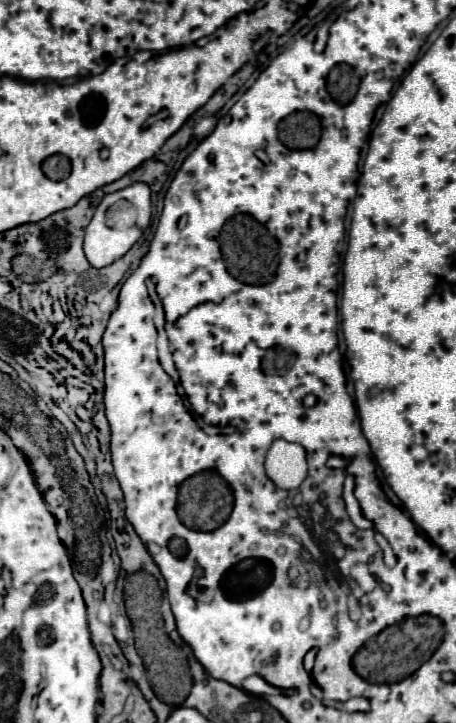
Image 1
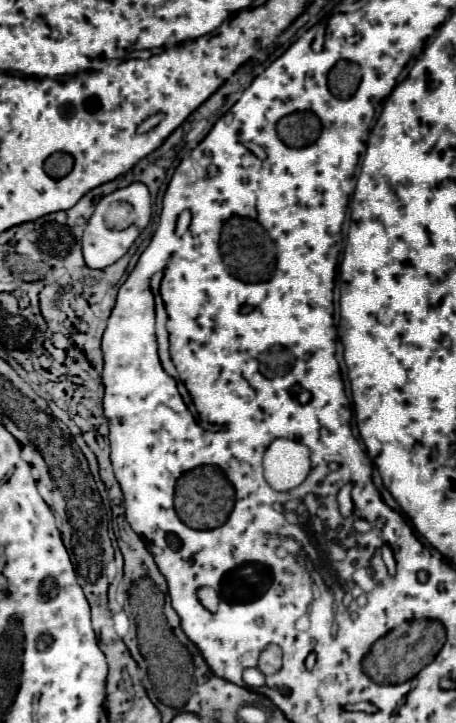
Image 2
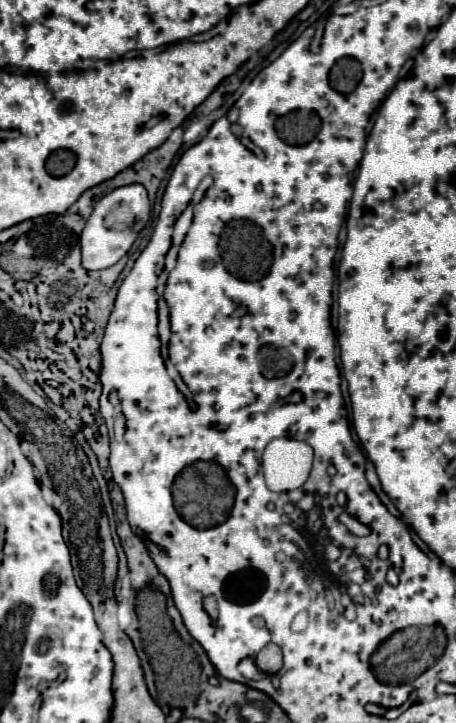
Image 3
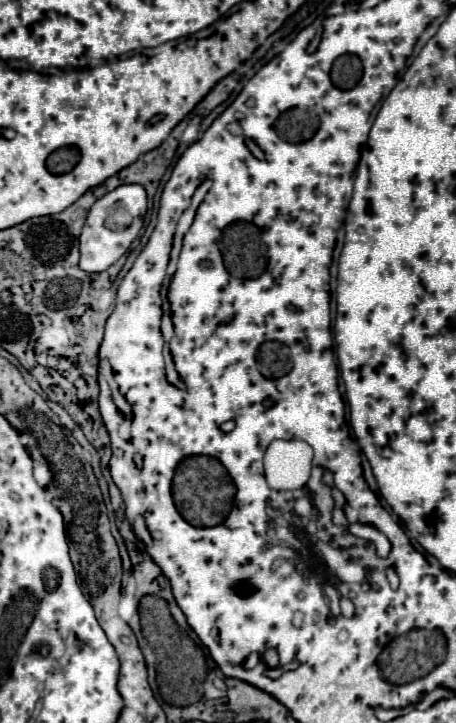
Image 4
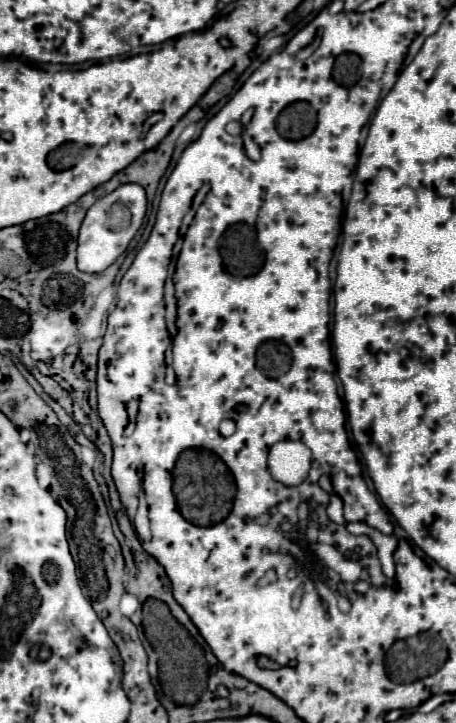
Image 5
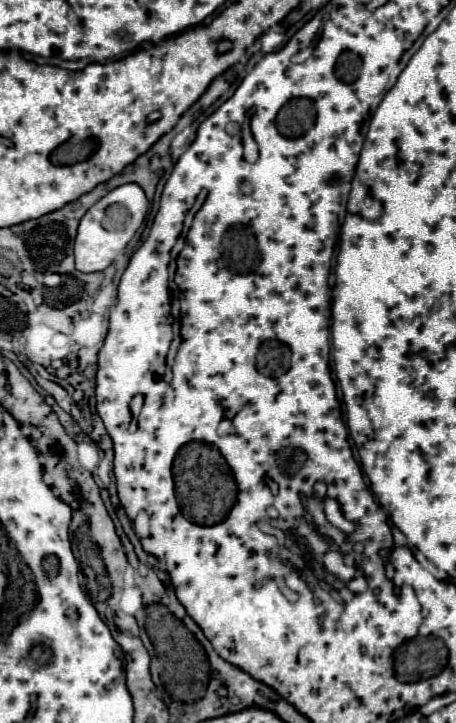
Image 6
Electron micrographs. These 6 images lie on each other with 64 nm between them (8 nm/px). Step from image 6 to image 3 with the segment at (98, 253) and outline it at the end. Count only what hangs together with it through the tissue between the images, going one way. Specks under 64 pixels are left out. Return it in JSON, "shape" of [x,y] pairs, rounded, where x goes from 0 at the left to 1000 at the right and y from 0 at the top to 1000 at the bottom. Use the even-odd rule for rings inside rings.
{"shape":[[[285,254],[254,260],[250,266],[232,268],[211,285],[202,299],[193,302],[184,321],[175,326],[180,337],[180,368],[189,373],[228,373],[254,365],[294,337],[307,318],[320,313],[329,302],[329,279],[325,266],[311,254]]]}

